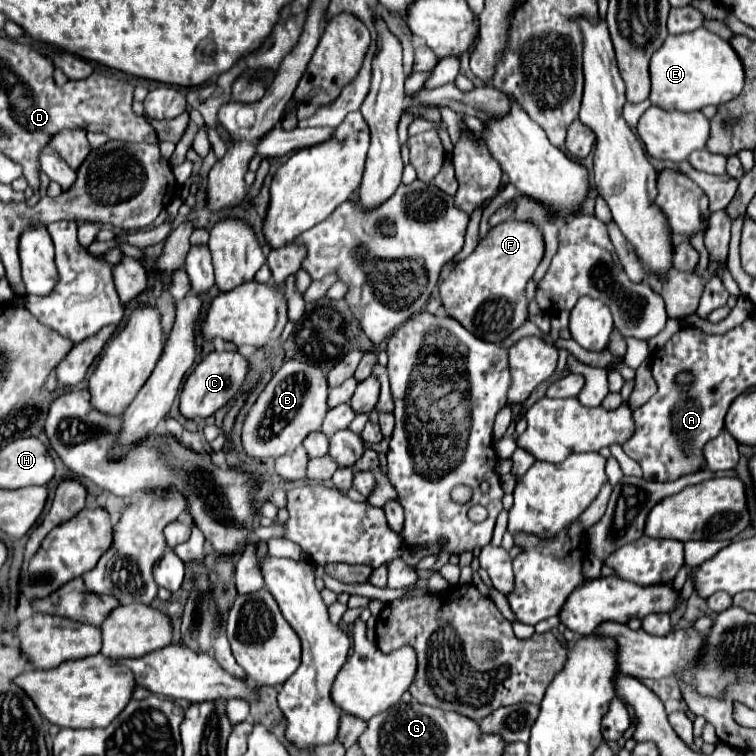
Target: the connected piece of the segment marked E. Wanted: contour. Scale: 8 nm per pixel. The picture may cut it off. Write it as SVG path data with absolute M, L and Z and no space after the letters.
M707 28L685 34L669 34L663 46L651 58L651 94L653 106L665 110L699 110L707 104L719 106L733 100L745 82L745 70L731 44Z

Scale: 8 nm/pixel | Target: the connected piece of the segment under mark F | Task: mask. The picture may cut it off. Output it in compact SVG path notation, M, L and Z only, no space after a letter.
M505 220L491 228L475 252L461 260L441 282L441 302L449 316L485 342L499 344L529 320L525 286L545 252L543 232L535 222Z

